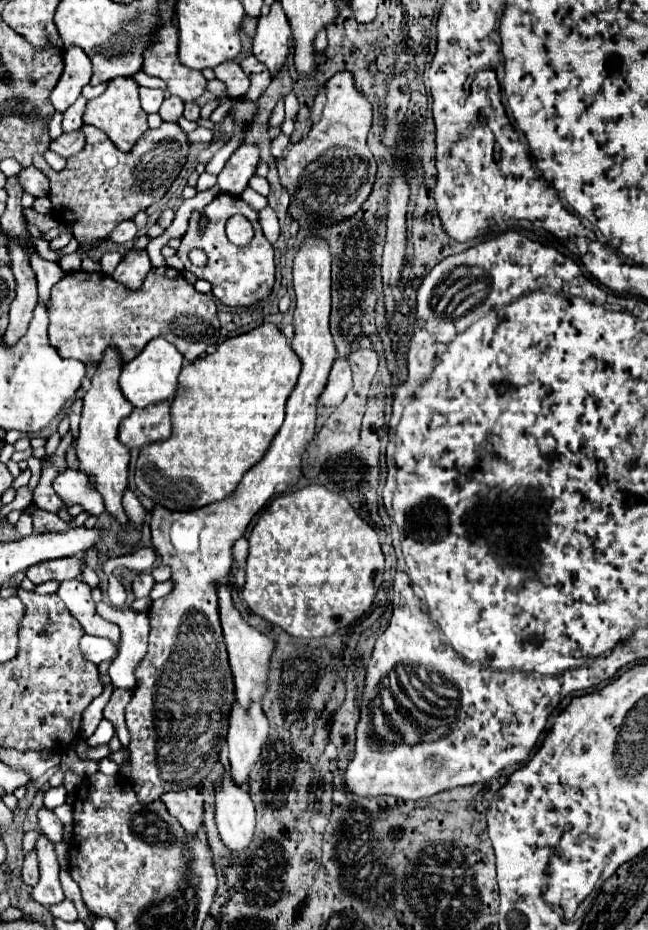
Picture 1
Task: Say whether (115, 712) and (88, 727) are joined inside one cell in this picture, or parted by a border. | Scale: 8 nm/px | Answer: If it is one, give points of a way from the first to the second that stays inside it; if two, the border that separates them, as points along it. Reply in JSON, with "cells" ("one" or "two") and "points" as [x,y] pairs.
{"cells":"two","points":[[104,718],[103,709],[105,708],[105,705],[109,702],[109,699],[113,694],[114,688]]}

